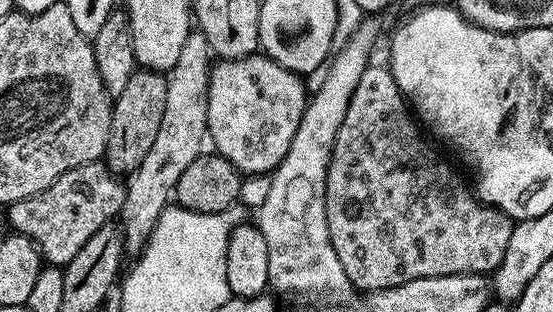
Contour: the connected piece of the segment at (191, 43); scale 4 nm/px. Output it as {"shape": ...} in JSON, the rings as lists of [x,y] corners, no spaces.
{"shape":[[[192,30],[189,38],[185,38],[185,47],[167,76],[165,114],[161,118],[161,130],[157,130],[157,139],[149,149],[145,162],[141,162],[141,166],[132,172],[126,181],[127,193],[121,213],[121,231],[128,257],[138,257],[143,251],[161,214],[172,203],[181,174],[185,173],[191,162],[205,152],[203,140],[205,144],[208,139],[209,78],[212,67],[213,53],[205,34]]]}

